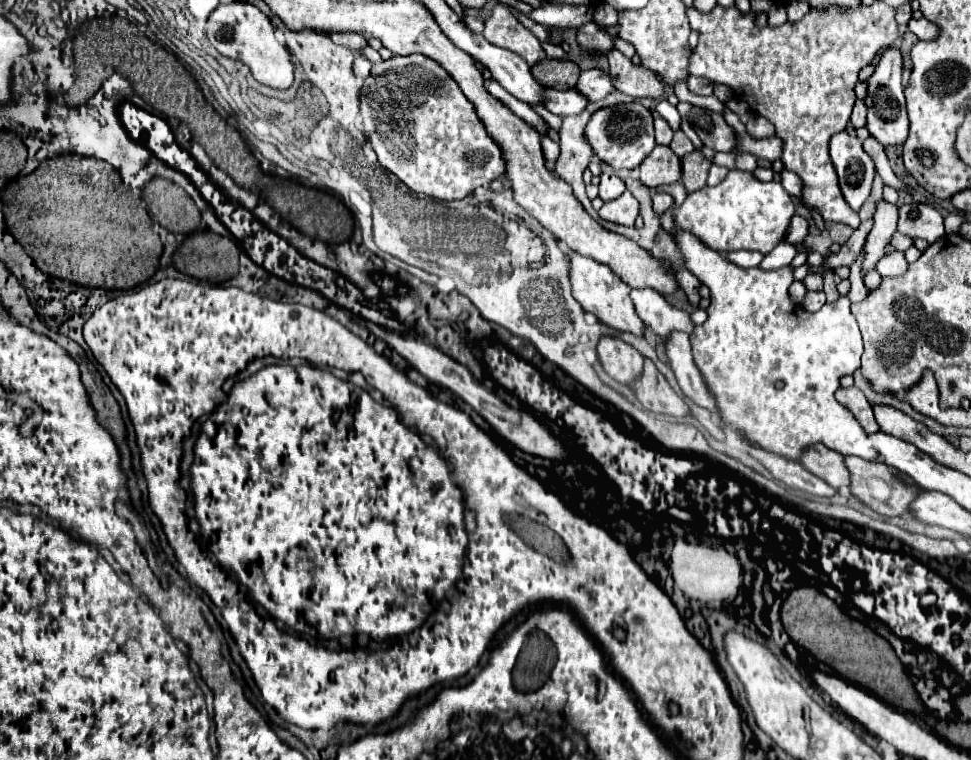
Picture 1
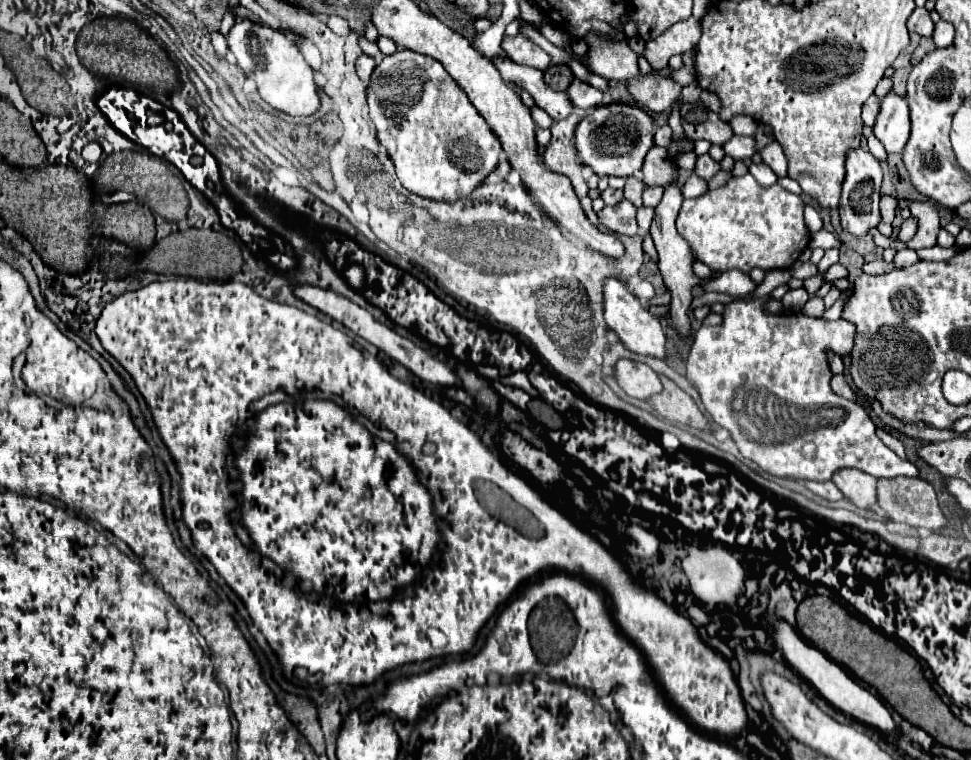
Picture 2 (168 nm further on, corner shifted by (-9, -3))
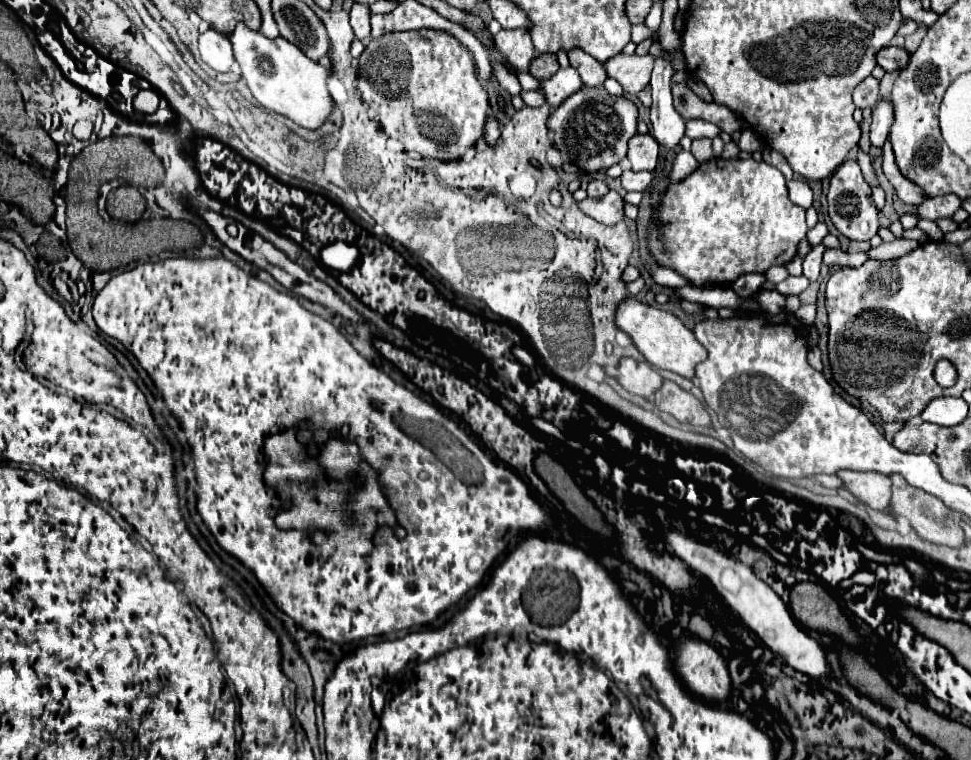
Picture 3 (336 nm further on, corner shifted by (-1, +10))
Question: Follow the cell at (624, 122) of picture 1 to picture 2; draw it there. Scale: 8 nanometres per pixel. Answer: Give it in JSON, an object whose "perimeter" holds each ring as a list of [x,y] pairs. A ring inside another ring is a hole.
{"perimeter":[[[606,104],[596,106],[582,118],[576,130],[576,146],[580,160],[590,166],[598,176],[632,176],[642,170],[644,156],[654,146],[654,120],[652,116],[632,104]]]}

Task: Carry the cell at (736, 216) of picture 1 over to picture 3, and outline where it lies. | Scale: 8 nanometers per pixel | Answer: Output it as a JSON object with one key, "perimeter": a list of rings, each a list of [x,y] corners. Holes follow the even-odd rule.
{"perimeter":[[[710,159],[702,163],[684,181],[670,183],[664,197],[652,213],[652,219],[664,227],[648,227],[648,251],[660,267],[674,269],[686,277],[692,287],[704,289],[708,285],[730,285],[746,273],[766,273],[772,265],[786,265],[798,251],[798,243],[806,237],[804,209],[794,205],[788,197],[784,175],[754,159]]]}

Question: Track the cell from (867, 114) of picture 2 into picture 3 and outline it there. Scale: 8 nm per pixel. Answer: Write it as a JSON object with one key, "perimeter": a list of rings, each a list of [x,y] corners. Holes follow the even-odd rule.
{"perimeter":[[[870,75],[854,89],[854,105],[858,109],[866,109],[866,107],[874,107],[878,101],[880,101],[878,81]]]}

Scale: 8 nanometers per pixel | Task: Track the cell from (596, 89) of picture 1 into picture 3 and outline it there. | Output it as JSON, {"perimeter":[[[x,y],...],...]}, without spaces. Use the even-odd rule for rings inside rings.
{"perimeter":[[[574,67],[560,69],[556,75],[542,81],[544,97],[554,107],[558,107],[570,93],[578,91],[580,87],[584,87],[584,83],[582,83],[582,79],[580,79],[580,75],[578,75],[578,71]]]}

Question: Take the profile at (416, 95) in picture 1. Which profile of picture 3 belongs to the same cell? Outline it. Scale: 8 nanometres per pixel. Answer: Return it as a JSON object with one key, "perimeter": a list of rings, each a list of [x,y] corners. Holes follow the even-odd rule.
{"perimeter":[[[394,31],[380,39],[372,39],[360,55],[358,79],[362,101],[374,111],[378,111],[384,133],[400,141],[408,153],[416,153],[424,159],[454,161],[460,159],[468,147],[474,147],[476,141],[484,135],[484,121],[490,111],[486,89],[478,81],[474,55],[448,31]]]}

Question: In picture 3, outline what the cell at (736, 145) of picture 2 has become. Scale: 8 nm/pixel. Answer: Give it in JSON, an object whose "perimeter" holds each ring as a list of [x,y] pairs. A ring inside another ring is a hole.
{"perimeter":[[[690,119],[690,121],[686,121],[684,135],[690,137],[690,139],[700,139],[700,137],[714,139],[718,133],[720,133],[720,129],[716,125],[710,125],[708,121],[702,121],[702,119]]]}

